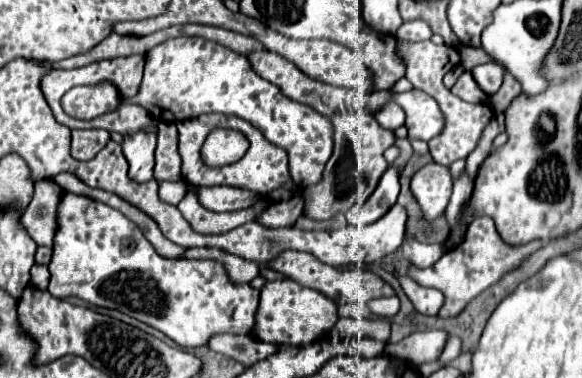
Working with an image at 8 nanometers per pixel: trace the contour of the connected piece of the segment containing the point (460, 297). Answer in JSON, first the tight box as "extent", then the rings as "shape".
{"extent":[409,217,541,317],"shape":[[[477,217],[467,233],[465,233],[465,239],[463,243],[459,243],[455,249],[451,251],[445,251],[443,257],[427,267],[427,269],[417,269],[417,267],[411,267],[409,269],[409,277],[413,277],[417,283],[425,285],[425,287],[435,287],[439,289],[443,295],[445,295],[445,303],[443,307],[439,309],[439,315],[443,317],[453,317],[457,315],[459,311],[463,311],[463,307],[473,299],[477,297],[479,293],[483,293],[487,287],[491,287],[493,283],[497,283],[505,273],[517,269],[523,259],[527,259],[531,253],[535,253],[537,249],[541,249],[541,241],[531,241],[527,245],[517,245],[517,247],[511,247],[507,245],[497,229],[495,229],[495,223],[491,217]]]}

